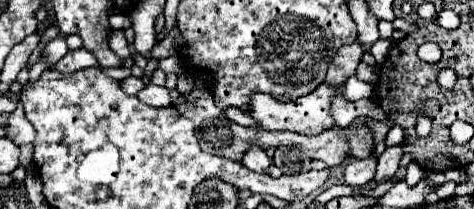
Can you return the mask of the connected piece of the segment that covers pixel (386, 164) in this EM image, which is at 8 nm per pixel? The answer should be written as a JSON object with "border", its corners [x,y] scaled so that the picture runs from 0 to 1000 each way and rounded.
{"border":[[[854,665],[842,694],[816,703],[800,742],[800,789],[795,789],[795,837],[791,837],[791,866],[795,876],[804,876],[812,856],[825,856],[833,837],[833,818],[842,809],[842,770],[850,751],[850,694],[854,694]]]}

